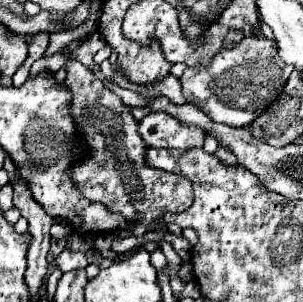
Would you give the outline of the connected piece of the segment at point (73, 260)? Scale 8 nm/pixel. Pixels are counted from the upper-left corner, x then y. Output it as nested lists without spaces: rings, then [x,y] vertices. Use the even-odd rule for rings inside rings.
[[[63,251],[57,259],[55,259],[55,265],[61,269],[61,271],[73,271],[73,269],[83,269],[89,265],[87,257],[83,251]]]

